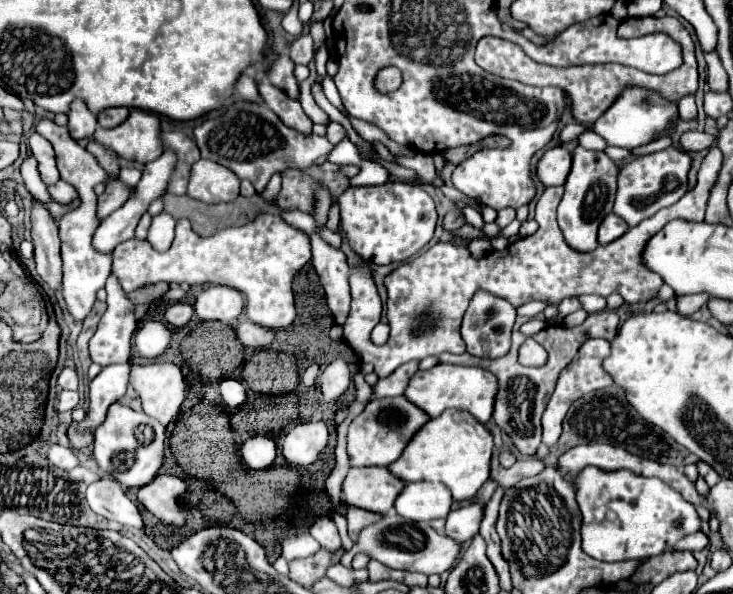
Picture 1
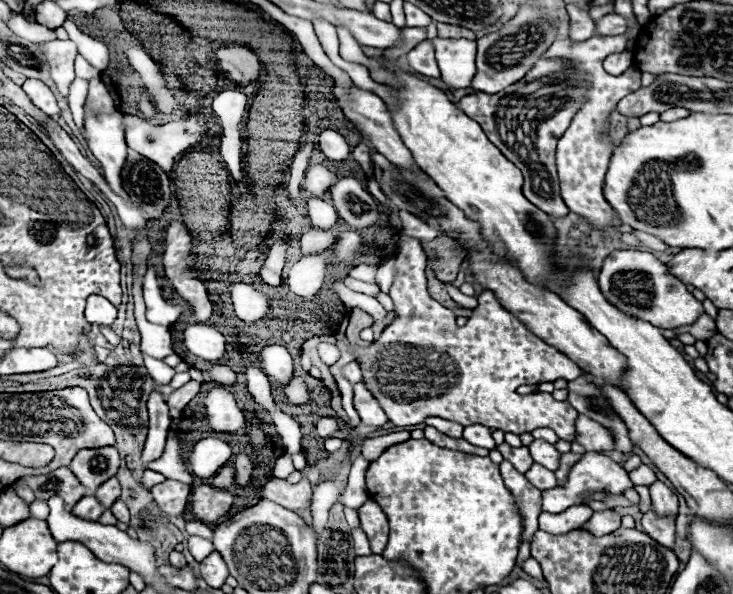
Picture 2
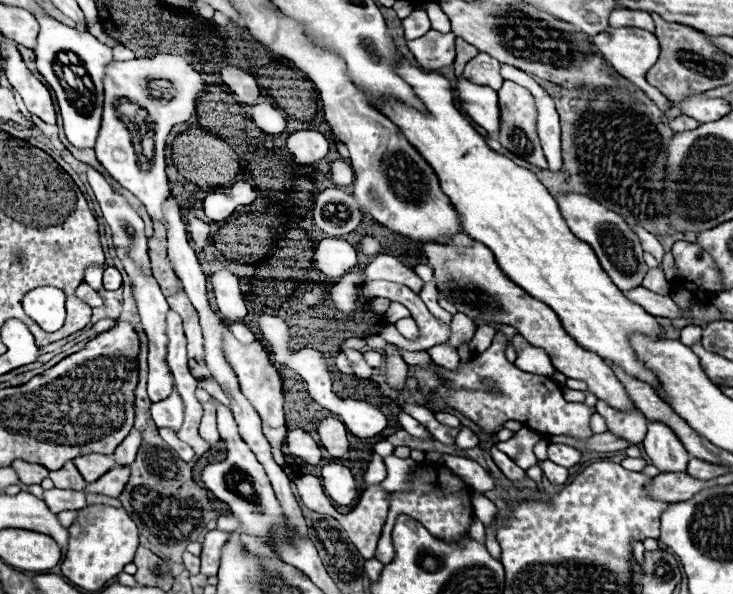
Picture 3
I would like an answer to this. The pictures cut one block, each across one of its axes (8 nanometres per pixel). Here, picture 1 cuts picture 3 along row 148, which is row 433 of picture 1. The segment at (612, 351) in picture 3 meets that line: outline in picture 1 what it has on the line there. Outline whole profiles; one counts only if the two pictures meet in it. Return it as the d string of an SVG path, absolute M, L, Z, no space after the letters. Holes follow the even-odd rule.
M446 410L442 416L422 426L402 456L388 468L404 482L442 482L450 488L454 500L468 500L490 476L492 448L494 436L482 422L468 412Z

